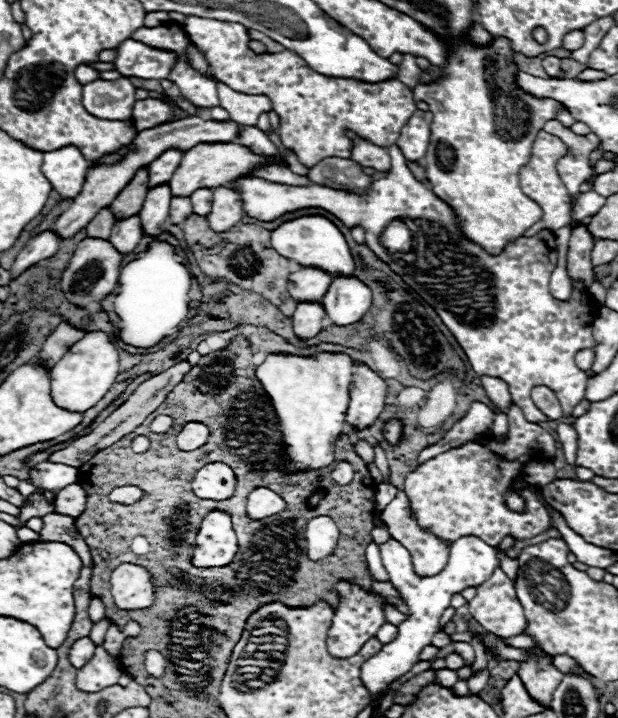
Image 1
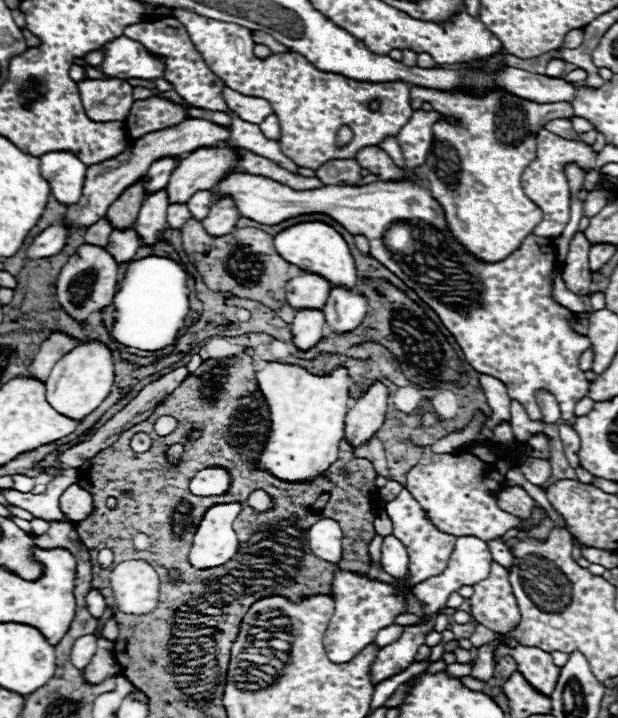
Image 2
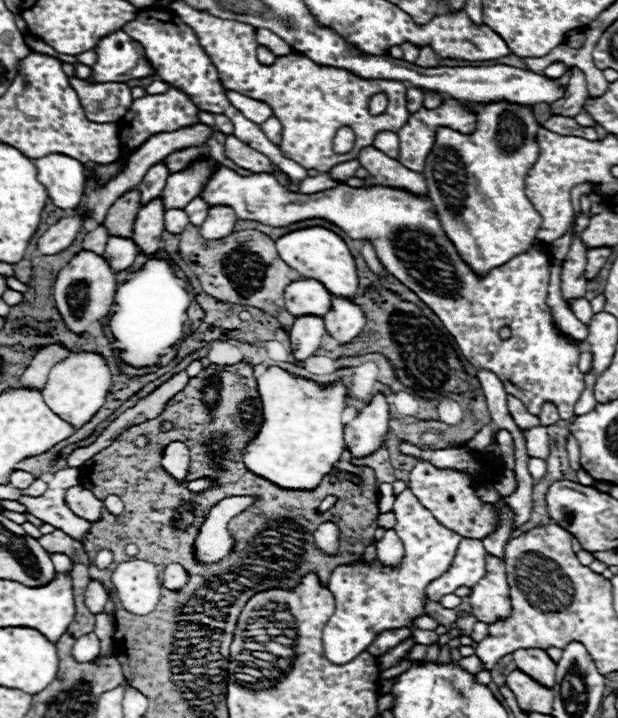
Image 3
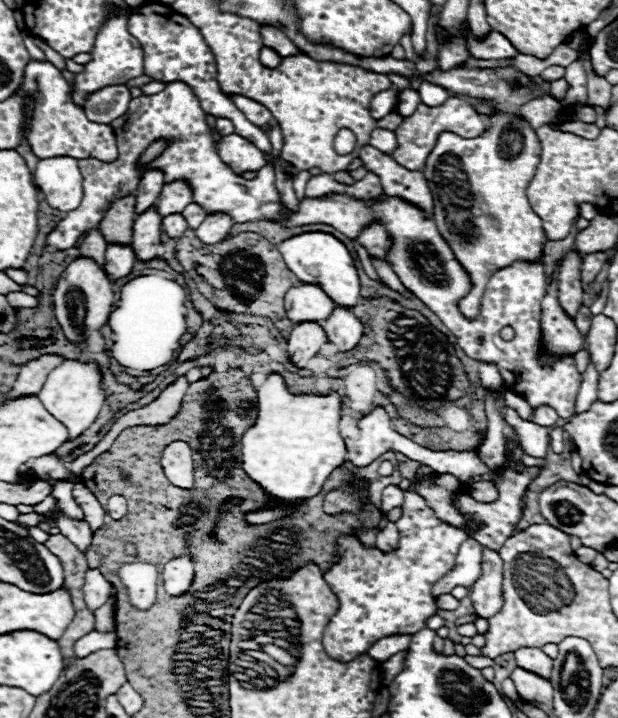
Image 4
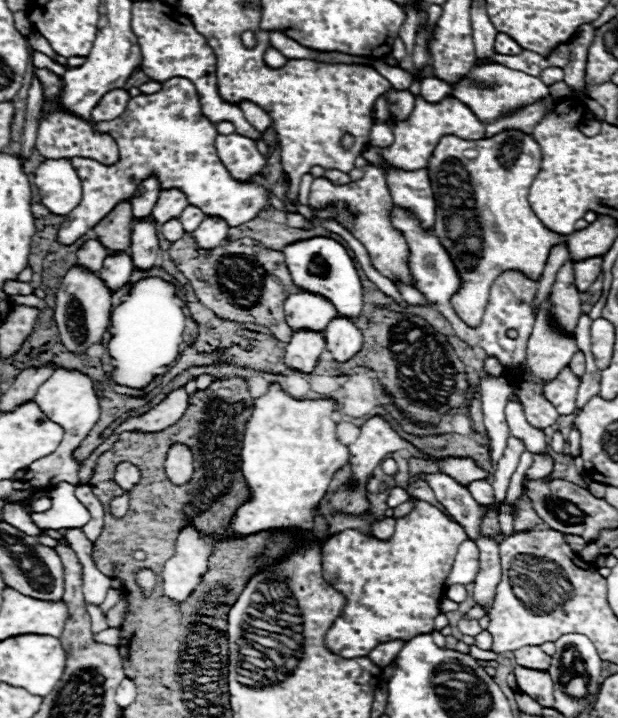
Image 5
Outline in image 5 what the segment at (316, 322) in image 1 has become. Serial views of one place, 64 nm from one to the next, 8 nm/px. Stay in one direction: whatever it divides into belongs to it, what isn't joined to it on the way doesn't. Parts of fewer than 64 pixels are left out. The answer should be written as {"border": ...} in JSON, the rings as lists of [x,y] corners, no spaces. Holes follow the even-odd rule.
{"border":[[[296,330],[292,334],[292,340],[286,346],[284,362],[286,362],[286,366],[308,374],[314,370],[324,348],[326,348],[326,340],[320,332]]]}

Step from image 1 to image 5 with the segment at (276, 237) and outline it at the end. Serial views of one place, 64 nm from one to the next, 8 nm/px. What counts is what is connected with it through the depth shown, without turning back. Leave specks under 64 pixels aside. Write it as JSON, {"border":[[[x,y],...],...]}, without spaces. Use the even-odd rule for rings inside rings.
{"border":[[[316,236],[316,238],[292,242],[292,244],[284,246],[282,252],[286,256],[286,266],[288,266],[296,286],[300,286],[302,290],[308,290],[308,292],[324,294],[336,306],[336,310],[348,318],[356,318],[360,314],[360,310],[362,310],[360,276],[354,266],[354,260],[350,258],[348,250],[340,242],[336,242],[332,238]]]}

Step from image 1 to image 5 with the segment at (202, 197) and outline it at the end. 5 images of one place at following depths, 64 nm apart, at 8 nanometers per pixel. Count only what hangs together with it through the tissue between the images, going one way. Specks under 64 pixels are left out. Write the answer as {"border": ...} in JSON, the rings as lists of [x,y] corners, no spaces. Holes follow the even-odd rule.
{"border":[[[188,204],[184,208],[184,212],[180,214],[180,222],[182,222],[182,226],[184,226],[186,232],[194,232],[204,218],[206,218],[206,214],[202,210],[198,210],[196,206],[192,206],[192,204]]]}

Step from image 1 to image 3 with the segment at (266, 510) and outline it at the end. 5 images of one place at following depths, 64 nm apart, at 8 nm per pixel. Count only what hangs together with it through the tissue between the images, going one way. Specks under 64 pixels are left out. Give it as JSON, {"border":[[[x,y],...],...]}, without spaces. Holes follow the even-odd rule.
{"border":[[[233,496],[212,506],[194,542],[194,554],[202,564],[218,562],[232,552],[234,538],[228,530],[228,522],[254,502],[254,496]]]}

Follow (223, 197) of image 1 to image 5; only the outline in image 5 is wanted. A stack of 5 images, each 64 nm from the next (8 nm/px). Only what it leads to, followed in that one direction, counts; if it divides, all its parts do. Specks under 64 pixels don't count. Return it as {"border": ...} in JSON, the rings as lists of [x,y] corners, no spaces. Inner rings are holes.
{"border":[[[206,216],[204,222],[192,232],[198,248],[204,248],[204,250],[210,250],[210,248],[216,248],[220,244],[224,244],[224,240],[228,238],[228,224],[224,224],[224,218],[212,218],[212,216]]]}

